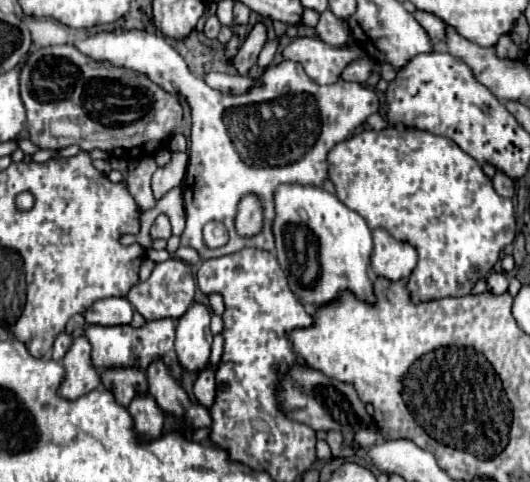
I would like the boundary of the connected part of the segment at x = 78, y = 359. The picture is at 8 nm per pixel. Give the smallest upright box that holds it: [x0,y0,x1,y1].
[57,335,99,401]

